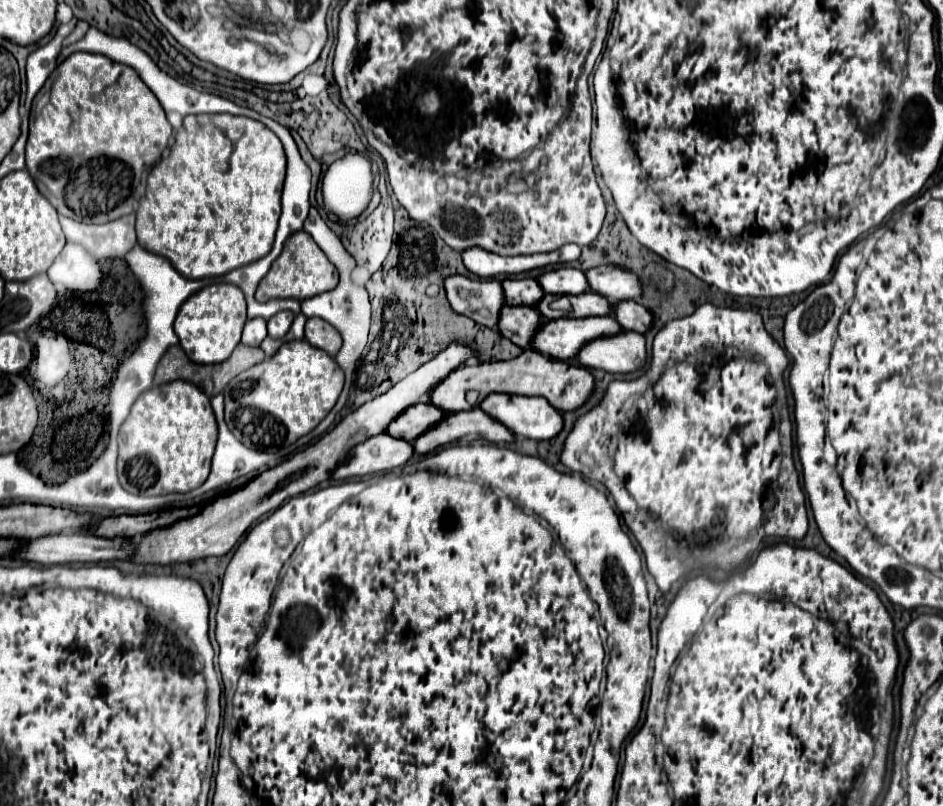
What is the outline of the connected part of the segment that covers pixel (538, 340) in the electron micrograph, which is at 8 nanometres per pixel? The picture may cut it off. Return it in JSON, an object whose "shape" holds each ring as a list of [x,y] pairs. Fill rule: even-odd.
{"shape":[[[588,317],[582,321],[548,321],[542,325],[542,333],[534,337],[534,347],[554,359],[574,359],[580,349],[600,337],[614,337],[622,333],[620,323],[614,317]]]}

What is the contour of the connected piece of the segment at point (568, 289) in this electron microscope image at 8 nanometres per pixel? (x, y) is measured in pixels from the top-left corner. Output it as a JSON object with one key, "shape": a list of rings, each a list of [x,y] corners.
{"shape":[[[560,267],[538,277],[538,283],[546,293],[552,295],[580,295],[590,291],[584,271],[576,267]]]}

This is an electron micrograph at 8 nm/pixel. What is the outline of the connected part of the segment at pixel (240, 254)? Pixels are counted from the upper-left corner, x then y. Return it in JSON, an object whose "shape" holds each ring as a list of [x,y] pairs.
{"shape":[[[188,115],[184,119],[184,125],[176,131],[176,143],[170,149],[170,155],[162,159],[148,175],[148,185],[146,193],[140,199],[138,211],[136,211],[136,233],[138,233],[138,245],[142,245],[146,251],[156,253],[166,257],[172,267],[186,279],[206,279],[206,277],[218,277],[226,275],[228,271],[234,271],[238,267],[244,267],[252,261],[258,261],[260,257],[268,255],[274,243],[274,233],[280,217],[280,195],[282,195],[282,183],[284,183],[284,173],[286,173],[286,155],[284,147],[278,141],[278,137],[266,129],[266,125],[246,119],[246,117],[236,117],[236,115]]]}

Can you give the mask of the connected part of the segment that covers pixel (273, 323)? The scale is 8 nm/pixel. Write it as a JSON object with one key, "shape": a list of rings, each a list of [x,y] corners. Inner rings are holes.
{"shape":[[[290,311],[276,313],[276,315],[268,321],[268,335],[274,337],[274,339],[282,339],[282,337],[288,333],[292,321],[294,321],[294,315],[292,315]]]}

